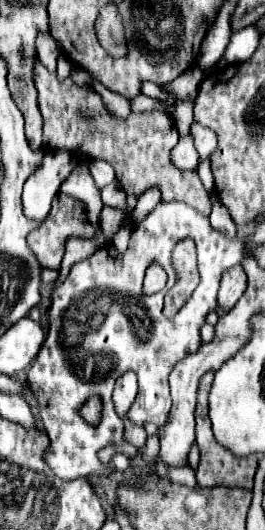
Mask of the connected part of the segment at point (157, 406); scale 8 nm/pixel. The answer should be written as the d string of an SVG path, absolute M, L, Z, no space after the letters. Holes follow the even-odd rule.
M158 203L156 209L132 231L124 255L112 255L110 249L102 249L86 261L72 265L64 283L54 287L52 305L48 309L50 329L46 345L28 371L28 387L38 401L42 413L40 419L50 439L42 459L56 477L72 481L78 477L108 477L114 473L112 463L104 465L98 459L98 451L108 445L124 443L124 423L116 421L112 403L114 383L124 371L136 371L139 386L136 401L128 411L132 425L144 427L146 423L156 423L162 427L166 423L172 407L168 373L178 359L194 353L202 343L200 325L204 323L206 313L216 309L220 277L226 269L244 261L246 249L248 245L242 239L234 237L232 241L222 233L216 233L210 227L210 221L194 213L188 205ZM182 237L192 237L196 243L200 285L178 315L166 317L162 313L164 295L176 281L170 253ZM152 263L158 263L166 271L168 283L160 293L146 297L142 295L142 279ZM92 395L102 397L104 403L102 419L94 427L82 425L82 419L78 417L78 405Z

